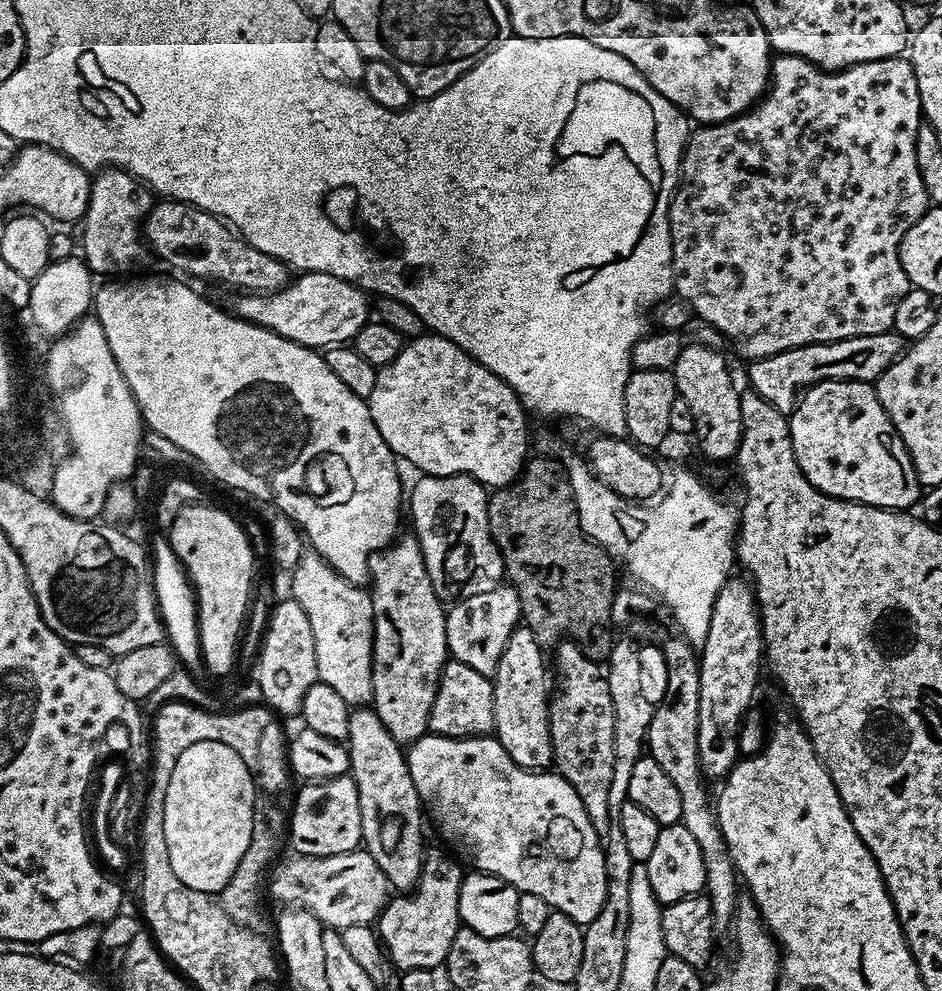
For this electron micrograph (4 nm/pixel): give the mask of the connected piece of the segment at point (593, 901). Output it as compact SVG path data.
M426 734L407 745L406 755L410 778L414 778L414 790L418 790L421 805L457 857L472 855L479 871L513 884L519 893L538 894L538 898L546 901L553 910L569 916L575 924L583 926L598 918L598 910L602 910L602 902L606 902L602 836L594 830L590 818L586 818L586 810L570 782L552 770L518 766L492 734Z

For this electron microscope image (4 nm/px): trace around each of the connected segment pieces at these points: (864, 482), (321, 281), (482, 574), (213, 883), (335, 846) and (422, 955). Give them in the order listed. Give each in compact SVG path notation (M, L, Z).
M823 380L813 384L811 388L805 388L802 395L797 399L795 408L790 413L788 429L792 435L794 446L794 458L802 470L802 474L816 487L819 492L833 496L839 500L853 500L856 504L869 504L875 508L891 508L893 510L911 509L911 504L921 499L922 485L918 474L914 470L914 462L902 442L902 438L896 433L895 426L890 422L886 410L882 410L882 402L878 402L878 394L875 387L866 380Z
M300 272L297 277L297 280L295 277L285 288L277 292L237 295L236 308L234 307L235 315L239 316L241 320L249 320L251 324L262 326L290 342L298 342L307 348L327 350L355 341L358 330L362 330L362 326L369 323L370 320L369 293L362 288L357 288L355 284L348 280L338 278L334 274Z
M425 476L419 477L420 481L412 488L412 497L407 497L406 508L412 511L412 524L414 529L414 535L418 543L420 543L420 549L422 550L422 558L426 562L426 574L430 574L430 586L434 586L434 594L438 594L438 598L441 602L455 602L464 599L466 596L473 596L474 594L482 594L486 590L495 588L497 584L501 583L505 579L506 573L504 570L504 559L502 554L498 550L498 546L492 541L492 535L490 534L490 526L488 525L488 497L490 495L489 489L484 485L479 484L477 480L472 476Z
M220 740L194 742L194 746L178 754L174 771L170 774L170 786L166 790L163 809L166 850L170 854L170 866L174 866L174 874L178 874L178 878L186 886L190 886L190 890L220 894L230 882L233 869L246 853L258 809L256 783L248 772L246 762L242 762L240 755Z
M351 775L308 782L303 787L295 793L290 813L291 851L297 856L333 856L357 851L362 844L362 810L358 806L358 786Z
M429 851L415 888L407 894L393 895L380 912L380 943L384 945L387 959L392 964L396 963L397 969L409 972L436 970L439 964L441 967L450 954L450 942L454 942L454 934L458 934L462 926L458 894L466 872L465 869L460 869L459 859L444 852Z

